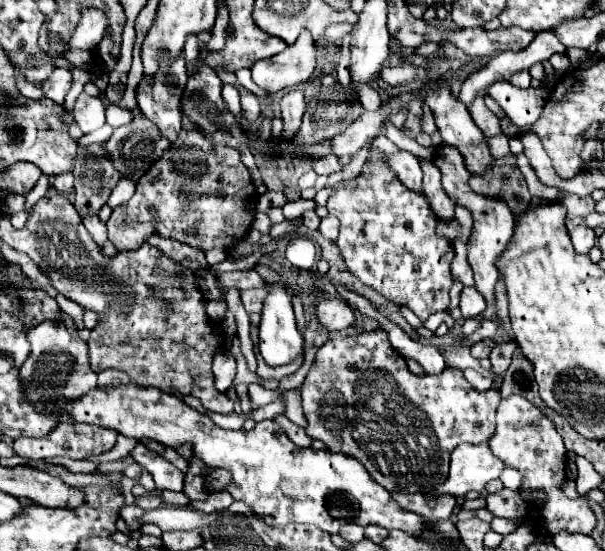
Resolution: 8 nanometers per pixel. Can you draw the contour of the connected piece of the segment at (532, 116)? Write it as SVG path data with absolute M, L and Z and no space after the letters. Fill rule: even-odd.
M497 82L489 88L489 96L505 110L505 114L521 128L531 126L545 106L549 92L543 88L517 88L509 82Z

